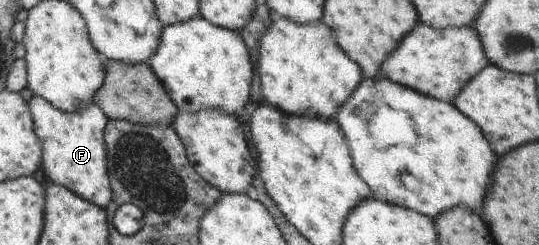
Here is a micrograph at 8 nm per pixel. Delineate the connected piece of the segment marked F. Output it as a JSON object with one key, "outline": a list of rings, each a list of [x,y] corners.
{"outline":[[[30,95],[29,100],[35,118],[35,132],[43,143],[42,162],[46,179],[106,209],[113,196],[106,167],[104,128],[109,123],[107,114],[95,103],[84,112],[66,113],[43,97]]]}

